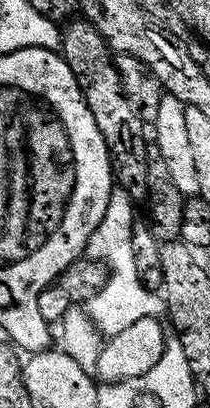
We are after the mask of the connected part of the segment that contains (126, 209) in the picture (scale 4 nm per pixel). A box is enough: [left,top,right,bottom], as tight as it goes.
[87,188,163,336]

